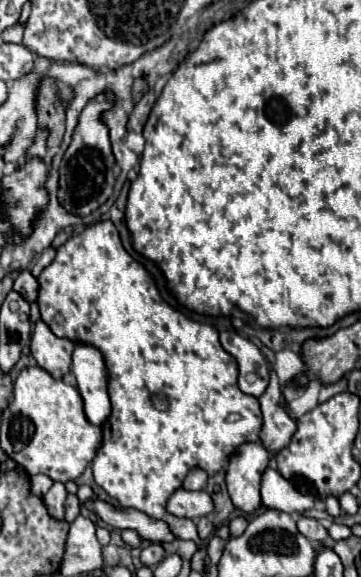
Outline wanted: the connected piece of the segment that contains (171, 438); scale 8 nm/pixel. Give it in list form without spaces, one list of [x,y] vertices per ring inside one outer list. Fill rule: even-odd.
[[[111,221],[95,223],[83,233],[73,235],[57,249],[55,259],[43,269],[43,277],[39,275],[37,281],[41,321],[57,337],[93,345],[105,357],[113,411],[101,425],[103,445],[91,463],[95,483],[121,507],[133,507],[153,519],[165,521],[179,539],[199,541],[195,523],[183,523],[183,519],[167,513],[165,505],[167,497],[181,487],[191,469],[201,467],[207,475],[215,475],[227,467],[227,461],[231,461],[241,443],[259,439],[263,425],[259,399],[245,395],[237,387],[237,361],[221,347],[219,335],[211,325],[185,317],[161,299],[145,267],[123,249]],[[157,395],[167,397],[167,409],[155,407]],[[229,413],[239,413],[241,419],[227,423],[225,417]]]

